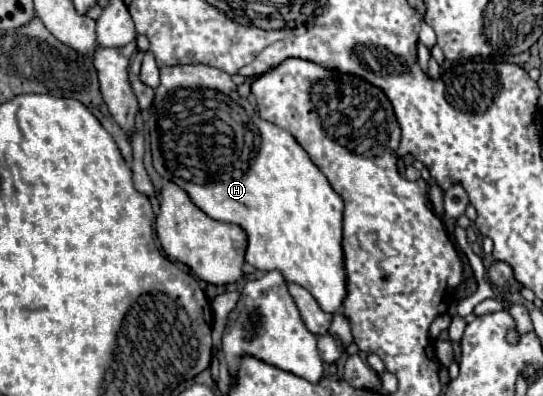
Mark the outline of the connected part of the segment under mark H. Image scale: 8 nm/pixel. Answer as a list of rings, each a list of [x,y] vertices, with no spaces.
[[[201,63],[161,67],[161,83],[155,89],[147,127],[155,171],[185,189],[191,201],[209,217],[243,227],[249,239],[245,253],[249,265],[259,271],[279,269],[287,281],[305,287],[323,311],[337,313],[341,309],[345,297],[341,249],[343,199],[289,131],[255,113],[253,105],[237,93],[237,85],[229,73]]]

